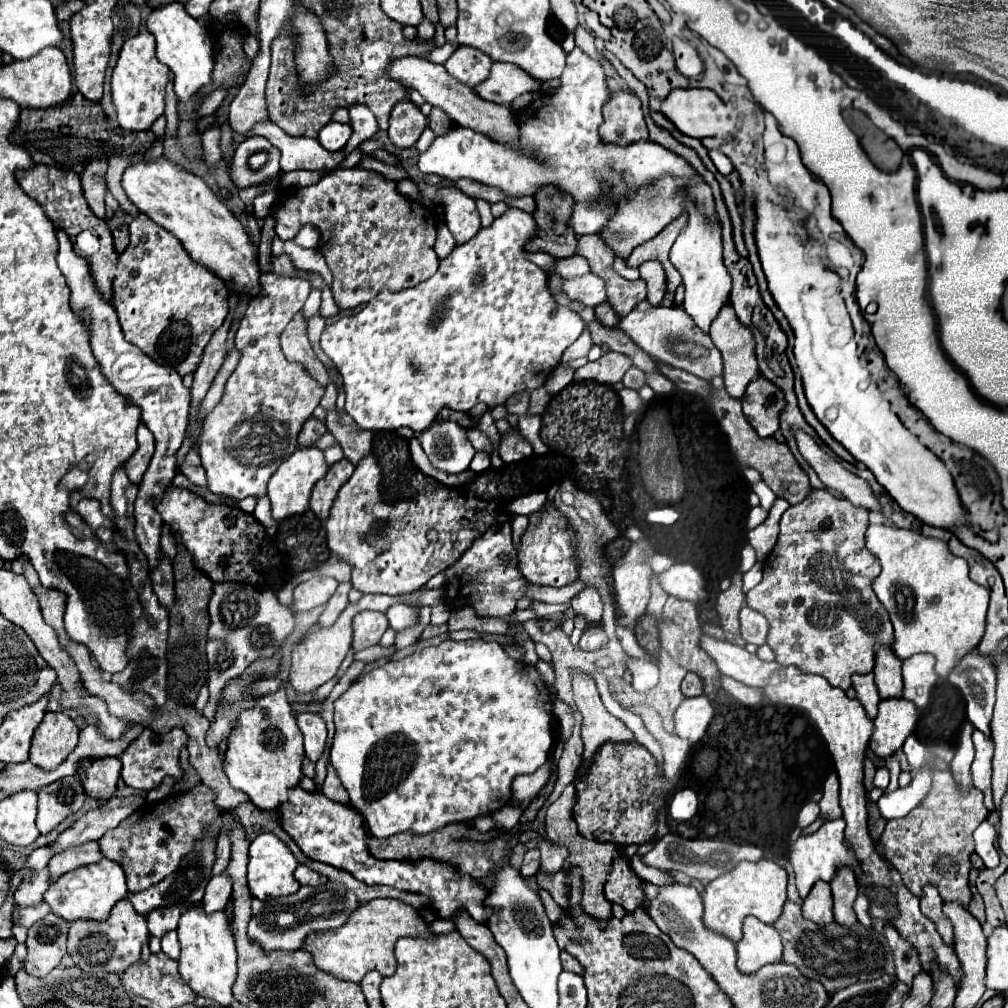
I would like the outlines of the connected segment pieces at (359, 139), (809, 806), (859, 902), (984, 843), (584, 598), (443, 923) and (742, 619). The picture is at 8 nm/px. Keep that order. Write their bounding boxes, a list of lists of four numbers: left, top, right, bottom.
[[345,105,379,155],[797,801,821,827],[853,893,871,925],[973,821,999,869],[571,587,603,625],[429,919,455,934],[739,605,769,645]]

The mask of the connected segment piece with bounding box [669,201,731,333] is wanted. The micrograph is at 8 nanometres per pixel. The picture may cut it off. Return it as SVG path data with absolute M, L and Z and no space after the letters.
M689 201L687 211L689 214L687 225L673 244L669 252L669 260L680 273L685 285L683 309L689 313L689 317L703 333L709 333L709 325L719 315L721 307L729 301L731 277L723 265L721 227L709 223L703 205L699 203Z

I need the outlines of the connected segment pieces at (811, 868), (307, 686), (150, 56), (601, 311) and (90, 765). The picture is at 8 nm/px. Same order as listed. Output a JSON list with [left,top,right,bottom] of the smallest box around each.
[[789,819,861,899],[289,595,399,693],[111,31,169,131],[595,301,621,327],[77,757,121,799]]

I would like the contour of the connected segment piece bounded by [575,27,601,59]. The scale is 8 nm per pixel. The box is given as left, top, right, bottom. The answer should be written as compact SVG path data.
M577 27L575 29L575 43L577 43L577 47L581 51L589 53L589 57L593 57L593 59L601 59L601 53L597 51L593 41L595 41L595 35L591 31L587 31L585 27Z

